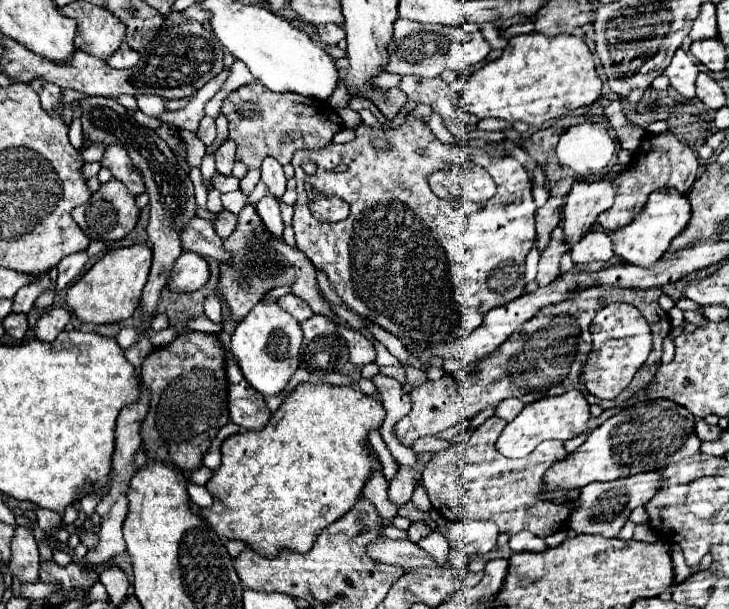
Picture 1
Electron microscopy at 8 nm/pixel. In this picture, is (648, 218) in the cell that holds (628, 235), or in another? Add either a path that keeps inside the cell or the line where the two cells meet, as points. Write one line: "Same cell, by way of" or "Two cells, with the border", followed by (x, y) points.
Same cell, by way of (638, 228)

